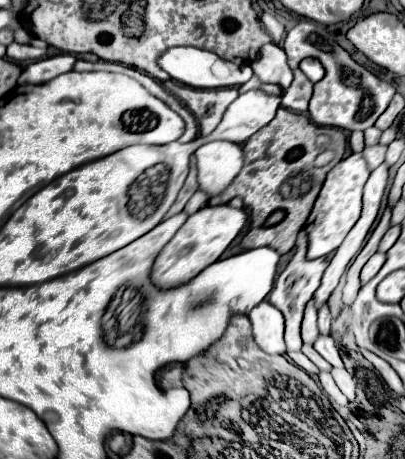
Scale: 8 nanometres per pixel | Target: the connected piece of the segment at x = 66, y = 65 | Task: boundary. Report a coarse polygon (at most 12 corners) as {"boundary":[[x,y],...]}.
{"boundary":[[59,54],[22,71],[17,83],[39,85],[73,70],[77,57]]}

